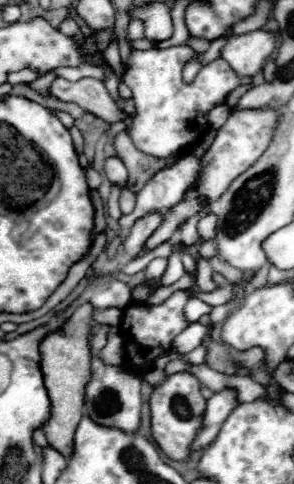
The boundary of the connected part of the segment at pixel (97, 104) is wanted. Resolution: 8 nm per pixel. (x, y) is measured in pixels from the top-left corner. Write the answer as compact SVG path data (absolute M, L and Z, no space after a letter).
M57 78L51 86L51 96L59 98L63 102L75 102L85 112L91 112L109 124L115 124L129 116L109 96L105 84L99 80L93 80L93 78L81 78L77 82L67 82L63 78Z

